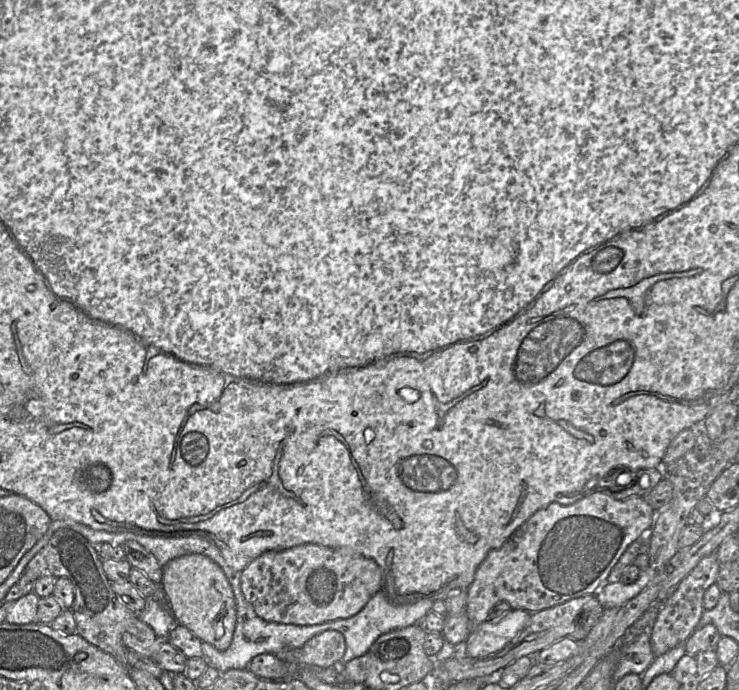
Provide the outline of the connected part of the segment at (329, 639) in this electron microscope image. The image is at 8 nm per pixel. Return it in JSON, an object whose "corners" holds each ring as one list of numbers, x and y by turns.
{"corners":[[326,630,309,639,301,648,275,654,290,665,332,667,344,655,346,641,337,630]]}

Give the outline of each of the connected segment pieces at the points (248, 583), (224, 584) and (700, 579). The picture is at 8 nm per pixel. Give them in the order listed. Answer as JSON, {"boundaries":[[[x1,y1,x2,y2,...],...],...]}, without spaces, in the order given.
{"boundaries":[[[303,544,285,550,271,550,254,559,241,574,241,589,245,599,252,605,256,614,269,622,296,625,314,625,327,621,343,619,357,614,369,601,369,599,382,590,382,571,375,560,365,557,346,548,330,548,318,544]],[[199,553,174,558,163,566,161,584,167,595,168,609,180,625,219,651,230,646,237,620,236,600,219,564]],[[716,552,705,556,697,566,677,585,663,603,659,603,660,609,650,632,650,645,655,657,659,657,669,650,683,644,695,631,704,612,704,595,708,588,716,583,718,572,721,568]]]}

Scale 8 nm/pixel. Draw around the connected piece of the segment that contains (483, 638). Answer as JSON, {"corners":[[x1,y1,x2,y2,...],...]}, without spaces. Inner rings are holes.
{"corners":[[510,609,498,619,486,620,477,626,465,640,461,650,468,656,480,658,502,650,530,622,531,613,524,609]]}

